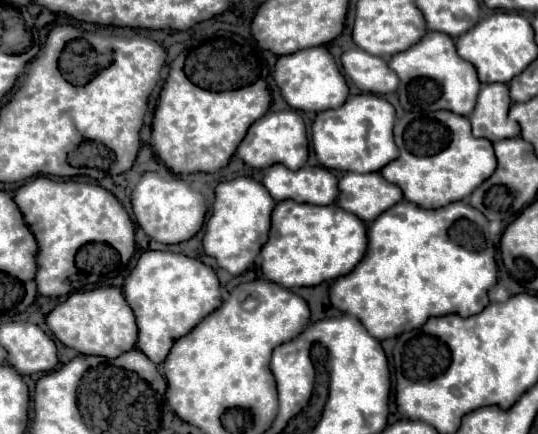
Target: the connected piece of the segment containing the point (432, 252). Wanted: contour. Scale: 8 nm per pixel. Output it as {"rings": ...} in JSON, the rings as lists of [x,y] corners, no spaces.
{"rings":[[[407,200],[391,206],[367,230],[367,254],[347,276],[337,278],[329,288],[331,304],[357,318],[377,340],[395,338],[421,328],[431,316],[459,314],[463,318],[479,314],[487,304],[487,290],[497,284],[495,246],[489,238],[489,222],[465,202],[453,202],[439,210],[425,210]]]}

